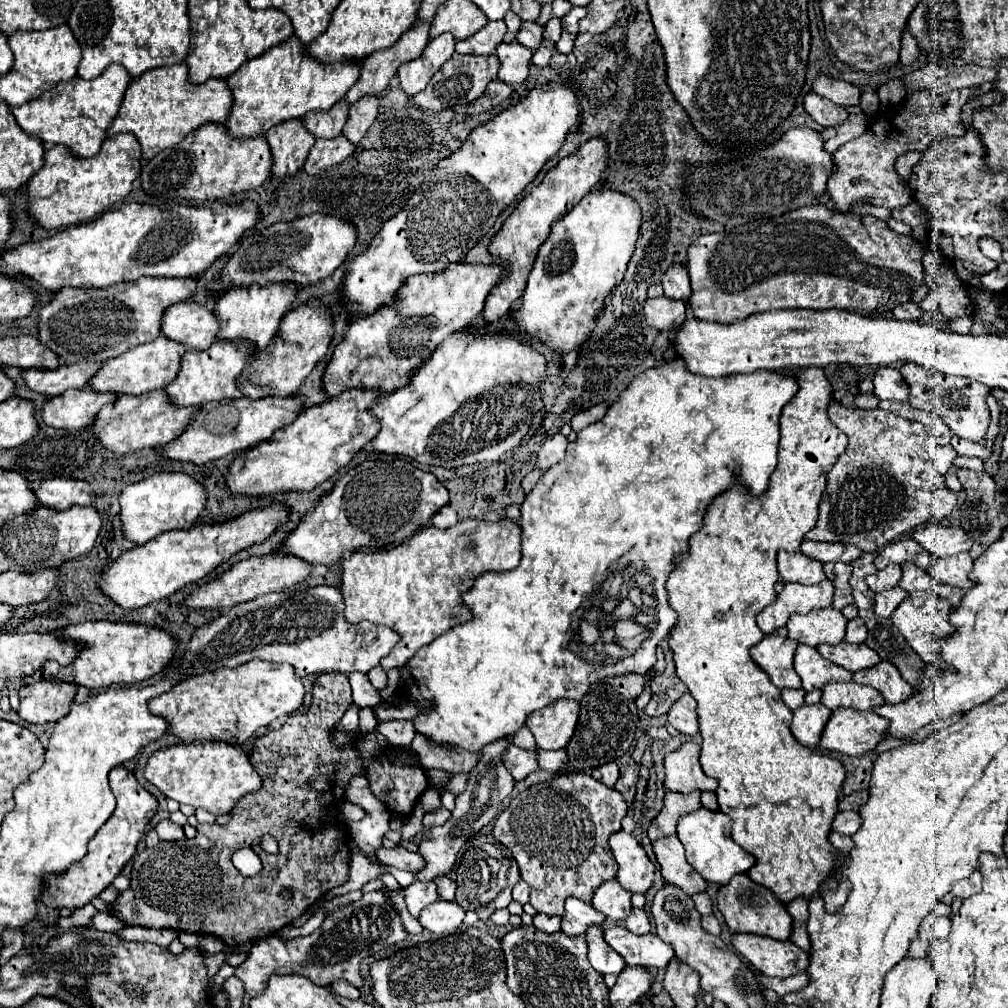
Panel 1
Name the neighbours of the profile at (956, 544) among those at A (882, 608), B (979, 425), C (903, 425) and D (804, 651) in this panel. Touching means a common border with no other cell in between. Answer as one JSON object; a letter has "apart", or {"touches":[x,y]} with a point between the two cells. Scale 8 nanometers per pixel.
{"A":"apart","B":"apart","C":{"touches":[926,525]},"D":"apart"}

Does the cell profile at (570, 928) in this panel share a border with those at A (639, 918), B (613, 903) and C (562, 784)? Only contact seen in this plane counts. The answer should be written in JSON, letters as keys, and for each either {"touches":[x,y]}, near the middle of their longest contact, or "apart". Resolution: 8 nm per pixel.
{"A":"apart","B":{"touches":[598,911]},"C":{"touches":[577,898]}}

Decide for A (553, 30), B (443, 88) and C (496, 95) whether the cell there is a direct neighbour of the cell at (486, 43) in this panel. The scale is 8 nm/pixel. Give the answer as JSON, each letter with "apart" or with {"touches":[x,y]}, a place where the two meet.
{"A":"apart","B":{"touches":[474,54]},"C":"apart"}

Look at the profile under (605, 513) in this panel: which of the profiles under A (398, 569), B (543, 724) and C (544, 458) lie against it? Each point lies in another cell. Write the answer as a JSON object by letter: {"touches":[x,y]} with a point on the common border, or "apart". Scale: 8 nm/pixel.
{"A":{"touches":[451,627]},"B":{"touches":[550,704]},"C":{"touches":[559,461]}}

